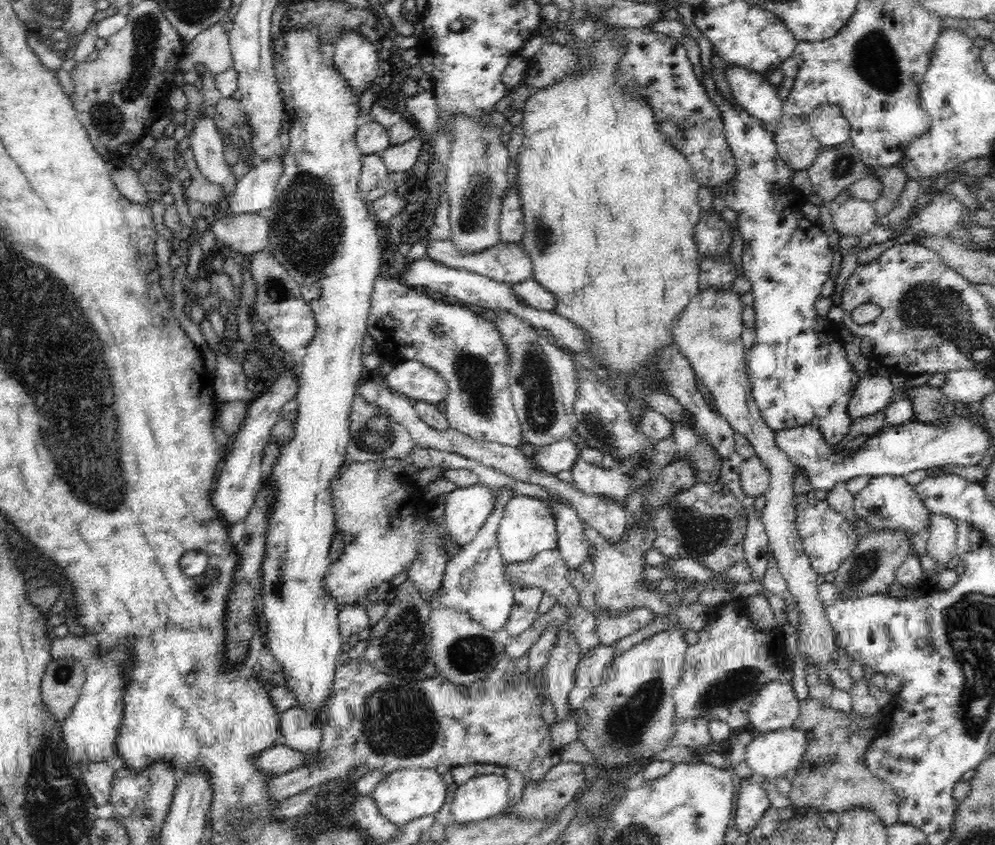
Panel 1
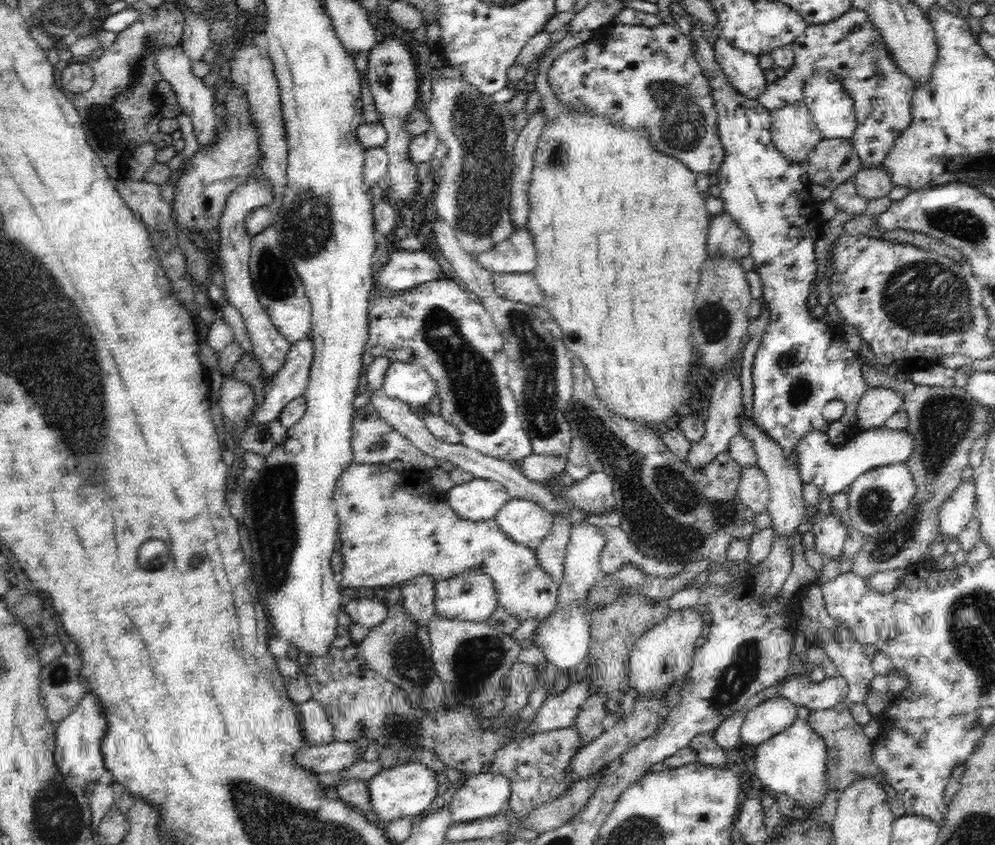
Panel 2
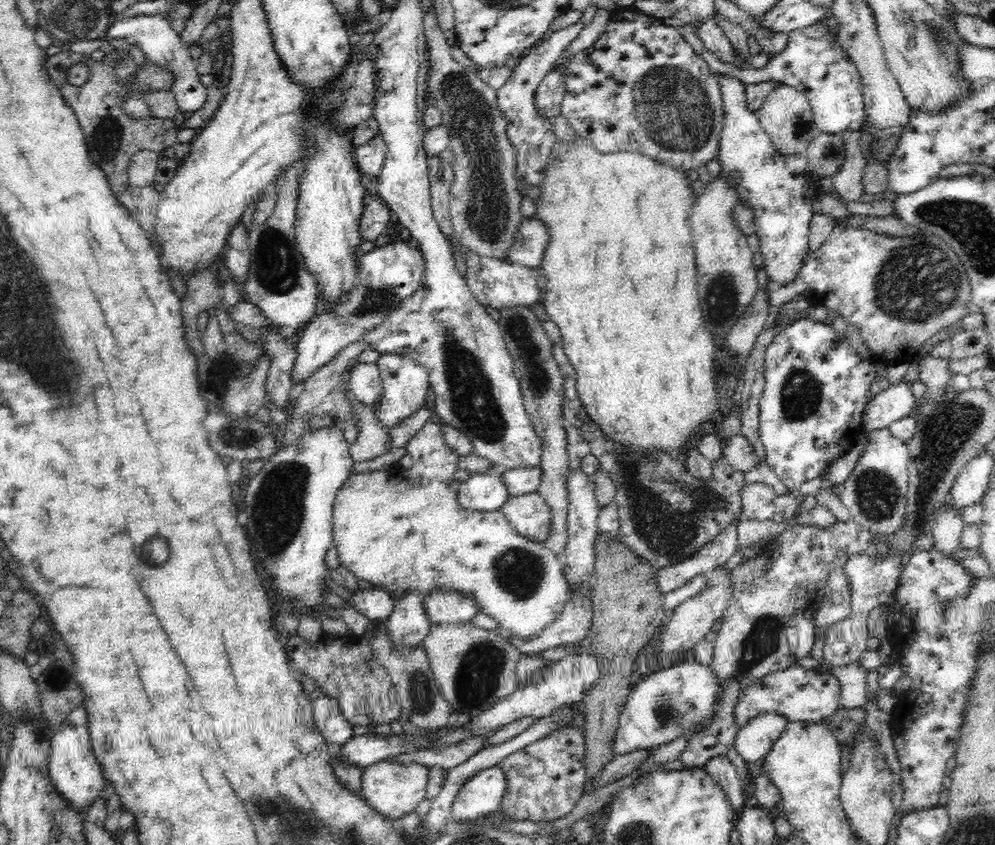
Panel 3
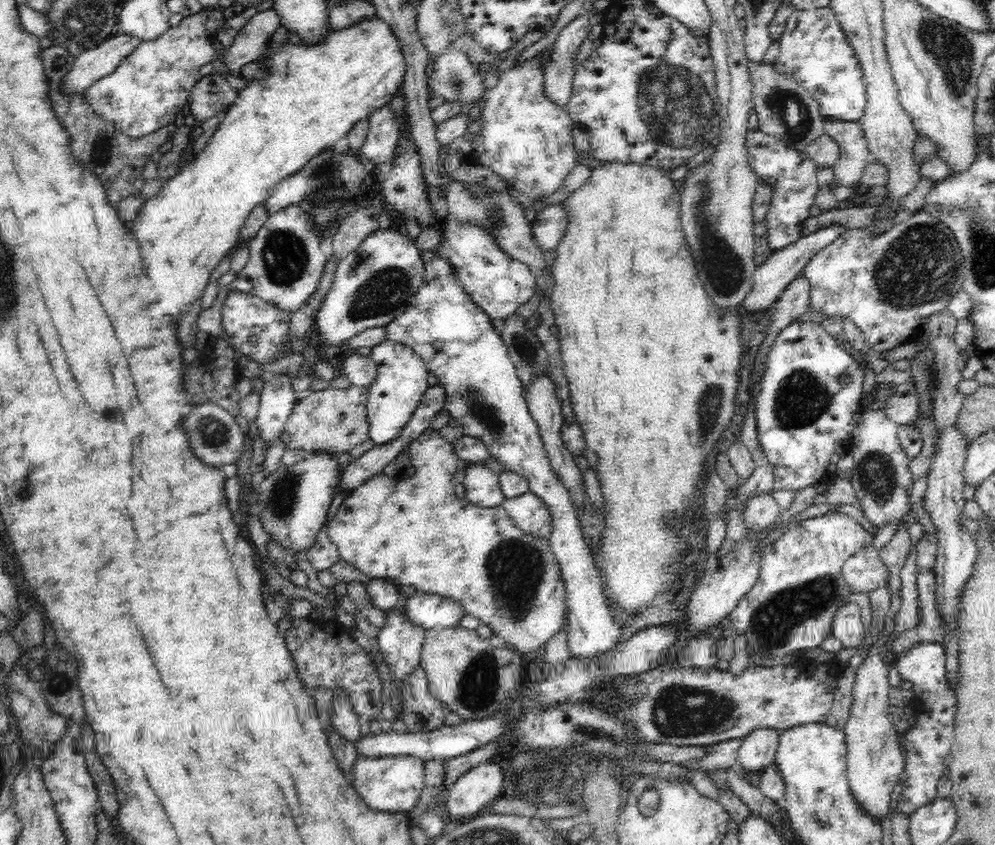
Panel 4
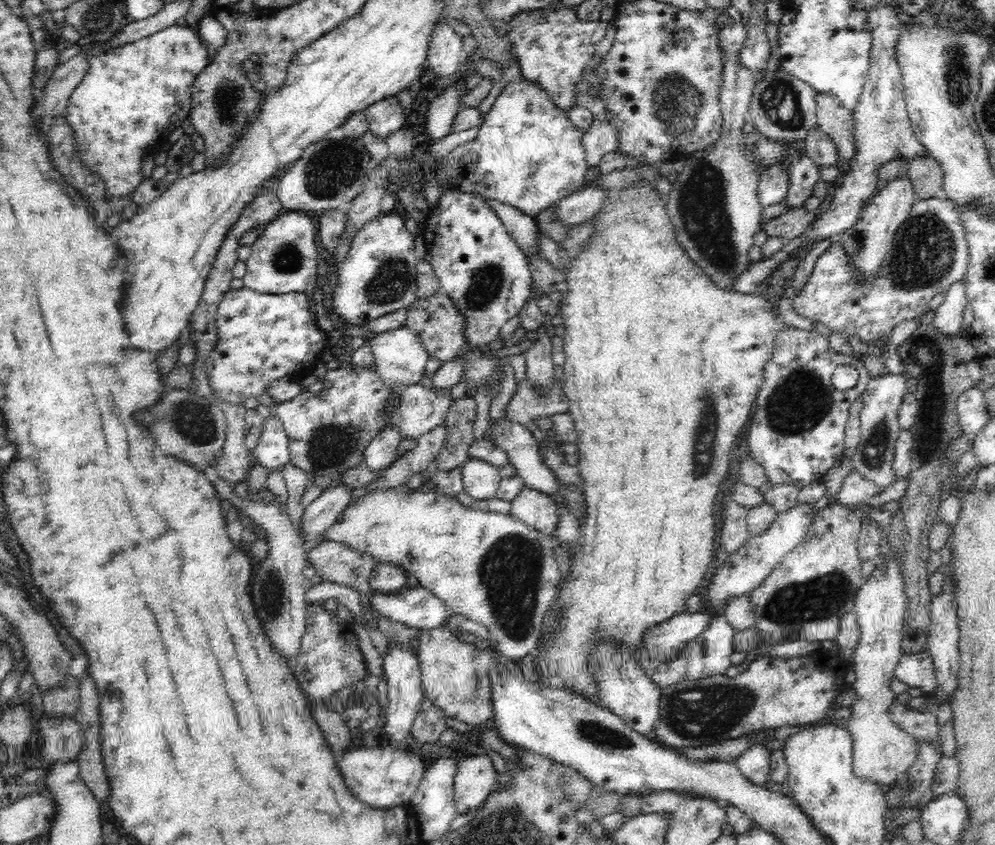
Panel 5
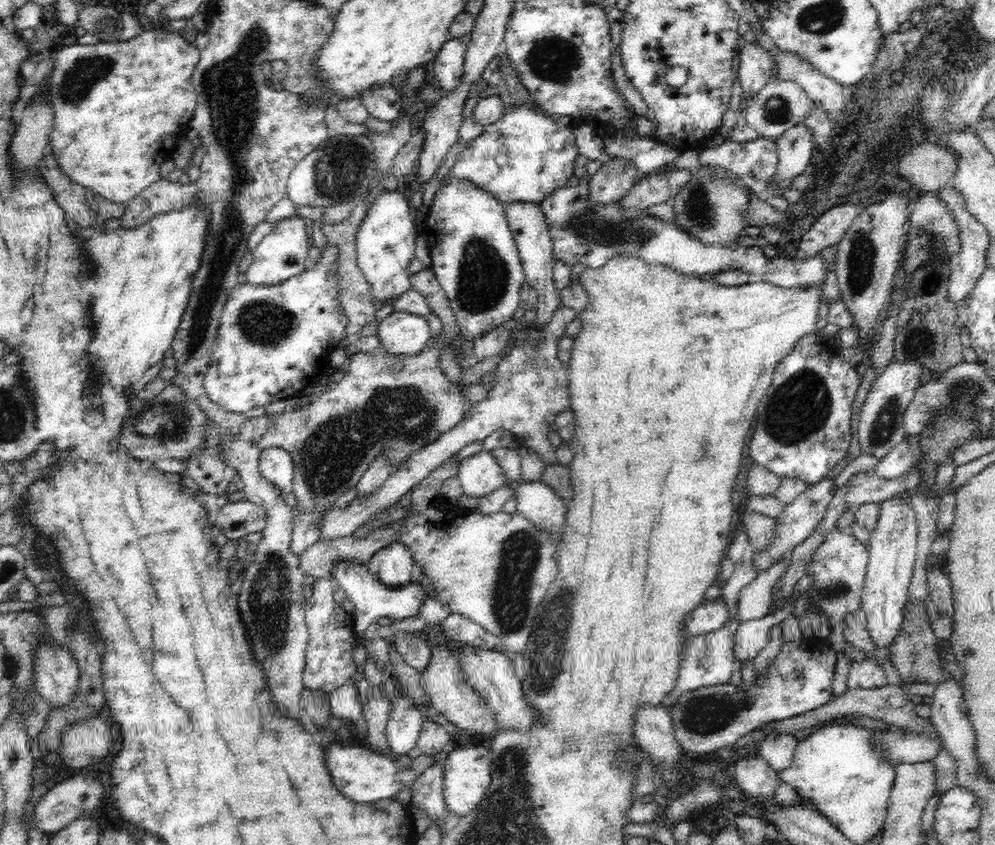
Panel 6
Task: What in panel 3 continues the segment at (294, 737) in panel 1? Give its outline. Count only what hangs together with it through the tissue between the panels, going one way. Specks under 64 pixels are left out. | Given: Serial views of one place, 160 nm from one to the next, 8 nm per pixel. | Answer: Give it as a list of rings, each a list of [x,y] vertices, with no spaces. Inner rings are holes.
[[[323,694],[311,703],[316,727],[326,744],[335,748],[354,737],[353,725],[344,719],[336,699]]]

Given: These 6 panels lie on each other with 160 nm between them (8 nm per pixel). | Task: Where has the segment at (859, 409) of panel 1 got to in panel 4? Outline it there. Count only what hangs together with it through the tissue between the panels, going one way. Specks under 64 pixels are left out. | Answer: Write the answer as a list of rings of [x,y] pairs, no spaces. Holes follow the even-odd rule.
[[[914,382],[897,386],[895,394],[886,400],[886,408],[884,413],[888,415],[888,419],[897,425],[910,424],[917,417],[919,410],[918,390]]]

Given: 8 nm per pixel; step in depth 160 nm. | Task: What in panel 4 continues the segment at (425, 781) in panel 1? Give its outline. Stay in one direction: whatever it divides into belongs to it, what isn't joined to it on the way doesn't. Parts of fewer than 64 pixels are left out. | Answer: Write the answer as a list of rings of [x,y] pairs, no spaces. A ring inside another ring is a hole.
[[[362,755],[351,768],[351,784],[372,810],[386,813],[407,813],[417,805],[424,788],[424,764],[421,758],[387,756],[368,758]]]

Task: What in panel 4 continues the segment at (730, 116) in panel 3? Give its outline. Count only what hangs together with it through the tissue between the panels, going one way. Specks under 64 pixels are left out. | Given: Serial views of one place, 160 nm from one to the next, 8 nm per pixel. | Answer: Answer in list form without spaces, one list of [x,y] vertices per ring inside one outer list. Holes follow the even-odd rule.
[[[758,130],[747,133],[746,147],[759,184],[769,184],[773,187],[770,208],[765,216],[765,236],[771,252],[782,250],[804,236],[801,226],[810,217],[810,207],[815,204],[816,193],[820,188],[817,180],[820,169],[804,152],[788,148],[780,140]]]

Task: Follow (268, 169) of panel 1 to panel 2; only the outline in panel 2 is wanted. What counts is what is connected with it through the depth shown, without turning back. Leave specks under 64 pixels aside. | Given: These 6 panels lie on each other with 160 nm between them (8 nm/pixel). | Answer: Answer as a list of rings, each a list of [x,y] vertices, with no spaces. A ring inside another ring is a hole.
[[[254,176],[250,181],[243,183],[236,191],[232,192],[226,200],[226,206],[224,206],[219,220],[220,245],[217,250],[213,250],[215,261],[224,274],[224,301],[240,310],[252,343],[253,352],[266,377],[274,376],[284,366],[284,360],[288,356],[291,344],[288,339],[284,338],[284,335],[278,332],[266,309],[258,300],[249,267],[252,238],[248,235],[244,220],[248,218],[251,212],[254,212],[255,208],[268,206],[273,201],[273,191],[272,183],[266,177],[257,178]]]

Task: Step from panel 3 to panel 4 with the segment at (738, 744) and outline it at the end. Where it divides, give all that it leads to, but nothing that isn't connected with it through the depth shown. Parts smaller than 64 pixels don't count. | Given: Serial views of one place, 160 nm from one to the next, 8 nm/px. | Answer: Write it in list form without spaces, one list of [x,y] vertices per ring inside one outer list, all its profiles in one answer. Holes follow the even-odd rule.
[[[761,729],[742,738],[737,762],[743,770],[759,775],[764,768],[774,763],[781,732],[776,729]]]

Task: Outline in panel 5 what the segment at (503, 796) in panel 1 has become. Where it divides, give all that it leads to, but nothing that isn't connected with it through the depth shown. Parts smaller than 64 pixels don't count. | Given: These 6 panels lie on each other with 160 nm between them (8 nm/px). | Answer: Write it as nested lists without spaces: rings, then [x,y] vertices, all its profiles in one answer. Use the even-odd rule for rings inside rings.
[[[486,752],[462,757],[457,762],[453,782],[453,797],[458,814],[484,804],[497,786],[498,771]]]

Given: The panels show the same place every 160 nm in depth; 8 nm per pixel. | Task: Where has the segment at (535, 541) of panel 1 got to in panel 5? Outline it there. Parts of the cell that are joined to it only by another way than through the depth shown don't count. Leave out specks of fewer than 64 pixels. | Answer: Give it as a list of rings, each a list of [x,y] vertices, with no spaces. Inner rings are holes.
[[[525,486],[510,504],[512,516],[552,537],[559,518],[558,503],[554,497]]]

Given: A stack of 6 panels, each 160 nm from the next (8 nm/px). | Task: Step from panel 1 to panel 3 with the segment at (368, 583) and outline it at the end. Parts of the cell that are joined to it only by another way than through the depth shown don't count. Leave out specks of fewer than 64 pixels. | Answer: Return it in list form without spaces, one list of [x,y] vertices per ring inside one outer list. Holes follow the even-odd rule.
[[[435,419],[428,422],[428,424],[424,424],[422,430],[409,440],[407,448],[413,460],[413,465],[409,469],[401,471],[398,467],[393,467],[387,470],[351,473],[348,480],[342,484],[342,488],[338,490],[332,519],[332,545],[337,548],[340,564],[354,574],[359,581],[367,581],[374,587],[379,587],[384,591],[392,592],[398,590],[398,588],[403,588],[406,592],[416,590],[422,595],[436,590],[456,591],[470,595],[474,599],[476,606],[478,606],[479,613],[496,619],[500,626],[510,630],[514,637],[524,639],[540,634],[546,626],[560,617],[569,598],[569,583],[564,578],[564,567],[562,567],[559,556],[550,551],[544,543],[534,542],[520,536],[516,529],[510,525],[510,521],[504,517],[502,511],[472,512],[472,510],[464,509],[464,507],[460,506],[458,499],[456,499],[457,492],[450,489],[450,484],[454,481],[454,473],[458,470],[458,458],[460,458],[460,455],[446,445],[446,441],[442,437],[442,425],[439,421]]]

